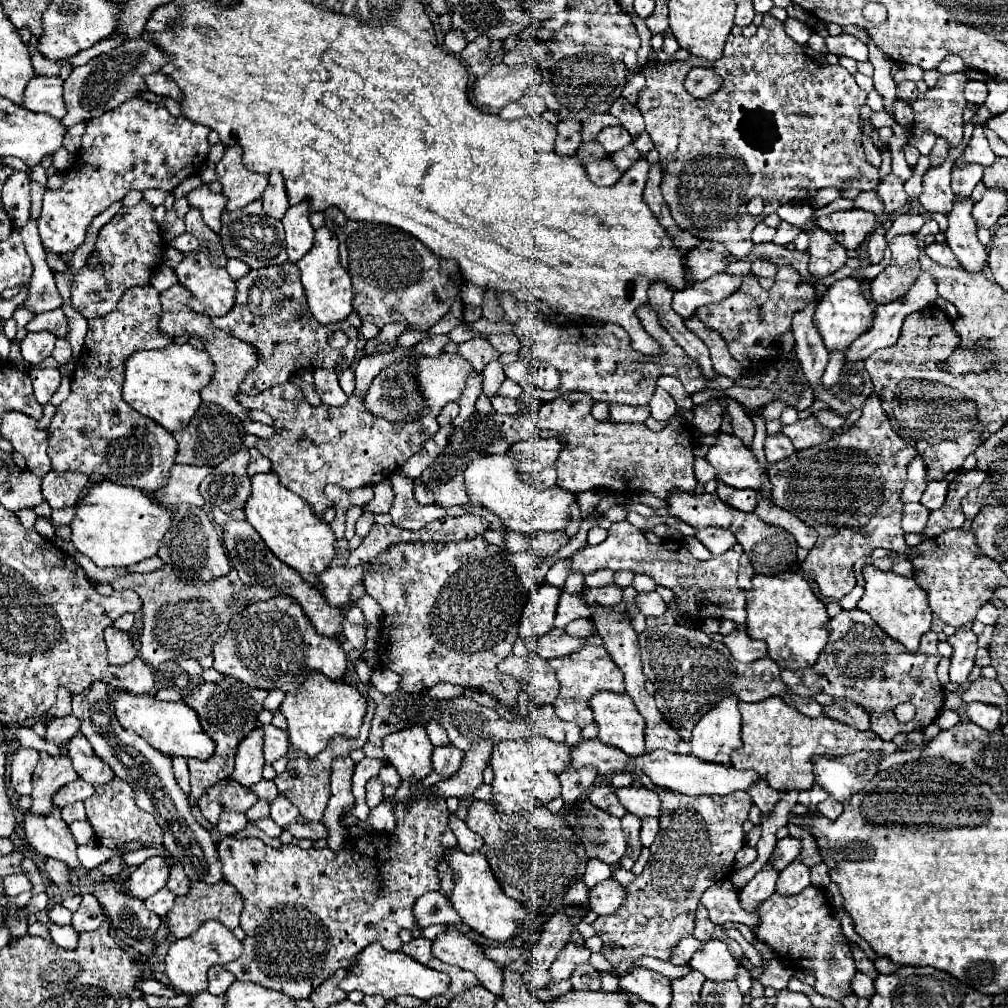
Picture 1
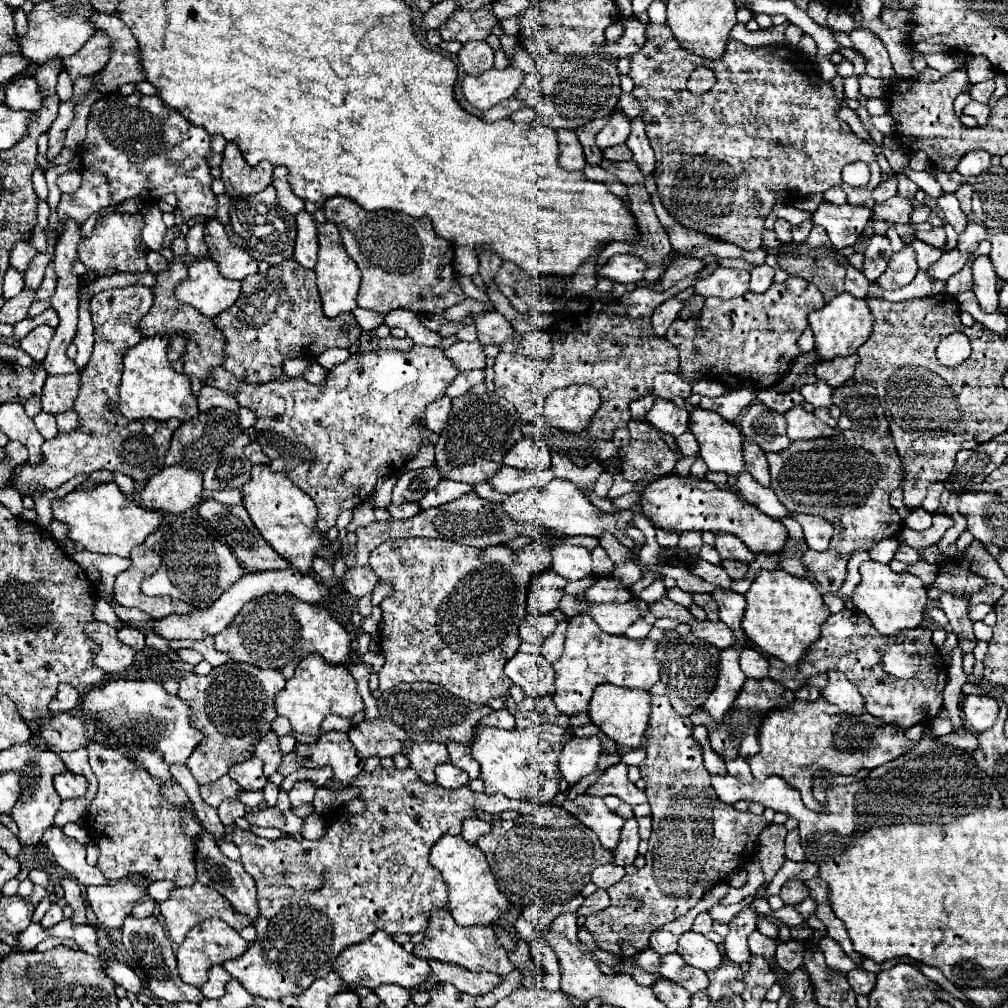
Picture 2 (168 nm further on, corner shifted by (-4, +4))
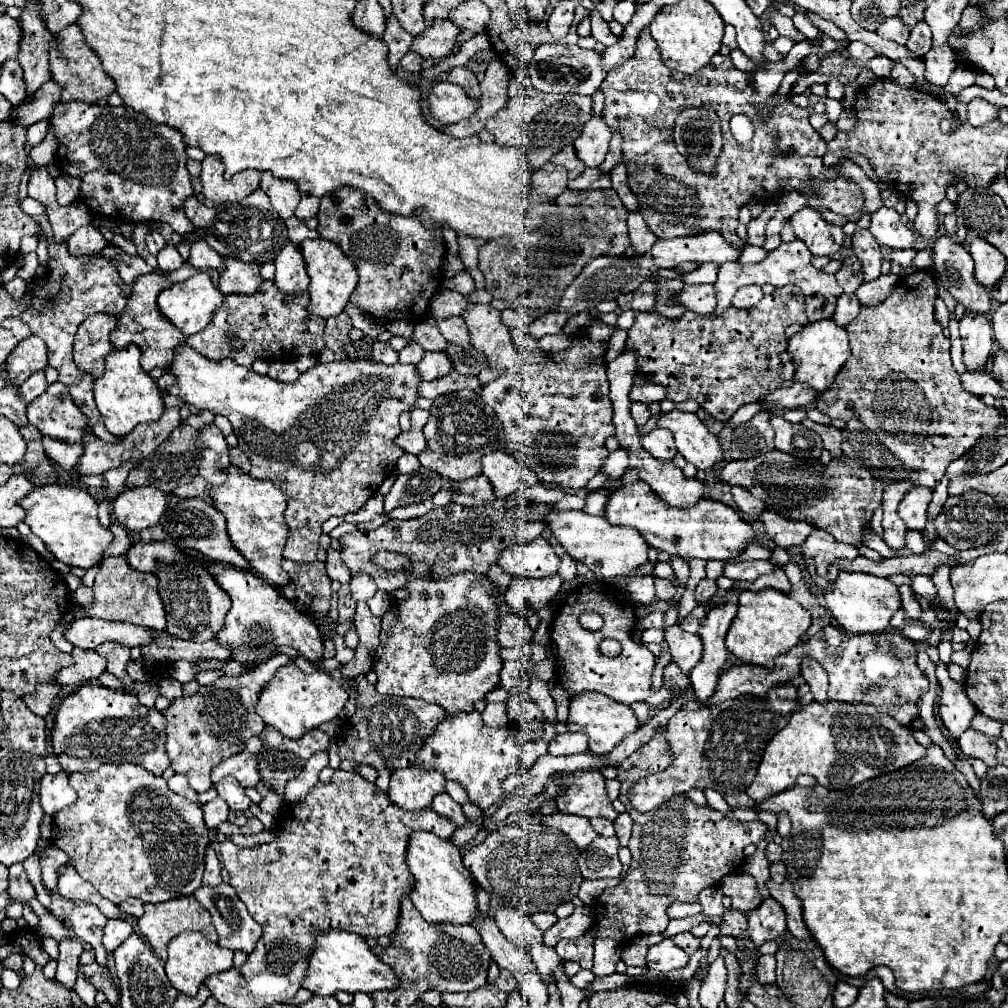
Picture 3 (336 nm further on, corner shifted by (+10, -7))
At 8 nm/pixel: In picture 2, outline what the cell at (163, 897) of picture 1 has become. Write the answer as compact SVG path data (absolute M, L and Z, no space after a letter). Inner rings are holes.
M144 895L144 897L140 897L140 901L134 905L134 909L132 909L132 917L136 917L136 919L144 919L144 917L150 917L152 913L154 913L154 907L156 907L156 903L152 903L152 899L148 899L148 895Z

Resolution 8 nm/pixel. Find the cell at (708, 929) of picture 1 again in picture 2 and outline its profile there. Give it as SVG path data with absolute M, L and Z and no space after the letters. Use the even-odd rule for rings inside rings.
M698 913L698 917L694 919L694 925L692 925L692 931L706 935L714 943L722 941L722 937L712 929L712 917L708 913Z

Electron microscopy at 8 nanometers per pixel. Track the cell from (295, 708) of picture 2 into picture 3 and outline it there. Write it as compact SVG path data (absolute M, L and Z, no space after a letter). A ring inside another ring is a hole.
M290 662L282 666L274 674L274 678L266 684L266 688L258 698L256 712L268 726L276 728L282 736L298 740L312 728L336 720L346 702L348 702L348 692L330 674L326 672L304 674L294 662Z

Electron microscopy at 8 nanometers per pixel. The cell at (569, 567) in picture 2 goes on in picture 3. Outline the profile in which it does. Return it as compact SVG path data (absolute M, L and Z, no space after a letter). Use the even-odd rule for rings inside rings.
M538 536L536 540L524 544L524 546L510 546L506 548L498 564L510 572L512 576L528 576L528 578L546 578L550 574L558 572L560 558L556 556L554 548Z

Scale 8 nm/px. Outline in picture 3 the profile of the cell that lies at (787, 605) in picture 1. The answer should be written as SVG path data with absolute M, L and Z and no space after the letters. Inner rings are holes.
M762 588L760 592L742 592L738 598L738 614L726 634L726 648L742 662L770 668L776 656L786 654L800 642L810 624L812 618L808 610L780 590Z

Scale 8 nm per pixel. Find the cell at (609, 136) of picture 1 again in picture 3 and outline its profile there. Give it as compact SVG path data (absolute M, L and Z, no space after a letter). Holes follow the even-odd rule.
M594 116L584 124L582 134L574 140L574 148L578 158L590 166L596 168L604 162L604 156L608 154L612 130L606 126L606 120L602 116Z

